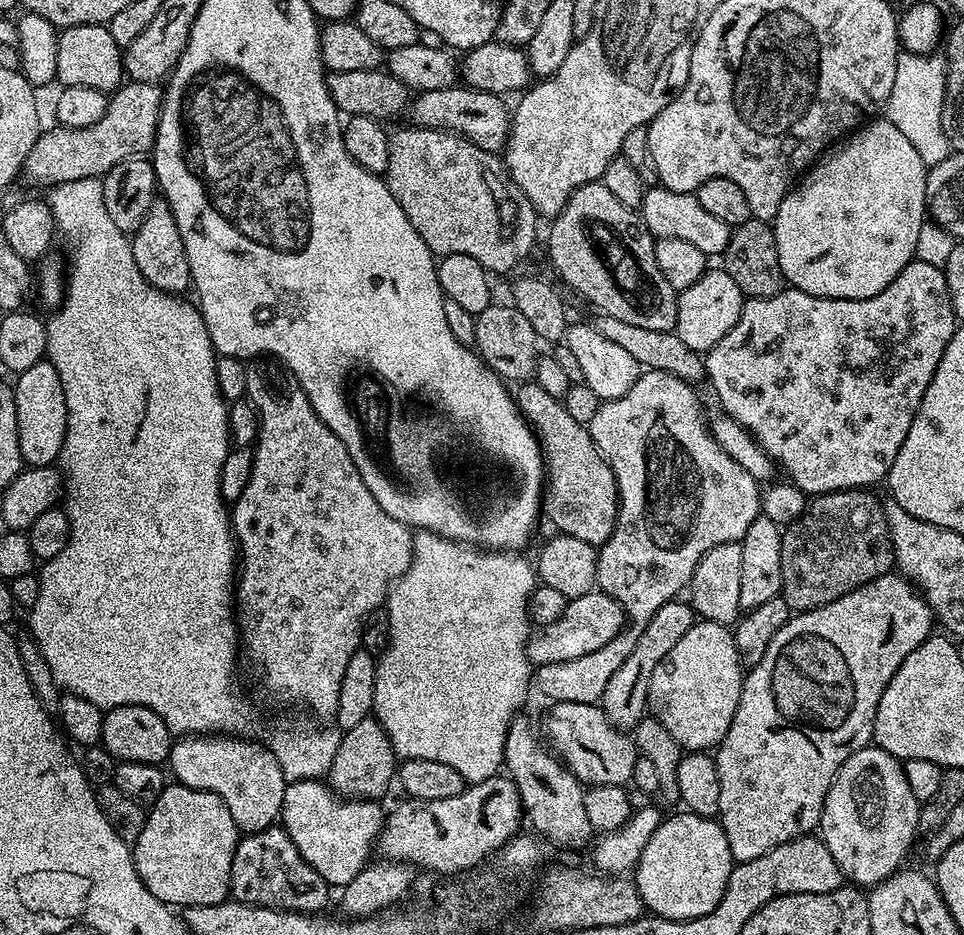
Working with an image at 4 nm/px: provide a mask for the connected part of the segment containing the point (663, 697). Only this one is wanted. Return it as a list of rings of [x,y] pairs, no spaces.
[[[697,619],[658,666],[650,678],[648,712],[688,752],[712,750],[724,739],[740,705],[745,669],[727,624]]]

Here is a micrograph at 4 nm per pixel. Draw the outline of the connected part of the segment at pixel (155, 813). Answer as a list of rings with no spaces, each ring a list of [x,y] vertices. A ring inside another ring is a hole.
[[[177,782],[169,783],[162,790],[162,794],[158,794],[158,798],[147,809],[144,825],[142,826],[142,834],[138,834],[136,843],[131,845],[132,861],[136,864],[136,873],[138,878],[142,878],[142,882],[146,886],[146,890],[150,890],[150,894],[154,894],[154,898],[158,898],[164,904],[169,906],[177,906],[181,909],[193,908],[194,906],[214,906],[215,904],[222,904],[229,899],[230,889],[228,883],[230,882],[230,870],[234,862],[234,850],[236,849],[236,842],[238,839],[238,829],[231,817],[230,810],[227,809],[226,802],[216,793],[207,792],[206,790],[192,789],[184,784]]]

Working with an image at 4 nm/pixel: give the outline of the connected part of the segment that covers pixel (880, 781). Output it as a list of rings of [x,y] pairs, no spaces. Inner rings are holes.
[[[869,746],[842,762],[824,799],[818,836],[853,885],[875,886],[901,871],[904,854],[918,836],[920,806],[906,782],[903,763],[882,748]]]

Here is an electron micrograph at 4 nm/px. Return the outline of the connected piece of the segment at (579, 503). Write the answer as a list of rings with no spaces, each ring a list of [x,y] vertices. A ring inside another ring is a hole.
[[[524,382],[517,388],[520,389],[514,392],[516,406],[538,437],[550,469],[546,476],[546,512],[548,508],[555,531],[582,538],[582,542],[593,546],[605,544],[610,534],[614,534],[620,509],[616,475],[612,473],[608,459],[592,441],[587,427],[574,422],[559,399],[546,394],[535,382]]]

